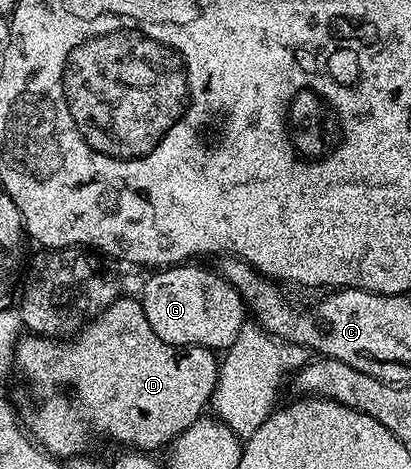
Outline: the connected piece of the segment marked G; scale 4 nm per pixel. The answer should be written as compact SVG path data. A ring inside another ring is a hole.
M175 265L164 267L153 272L154 275L142 287L140 302L152 333L173 347L208 347L215 353L225 352L226 348L236 341L236 333L248 322L248 308L242 302L240 293L217 270L209 271L206 267L194 265Z

